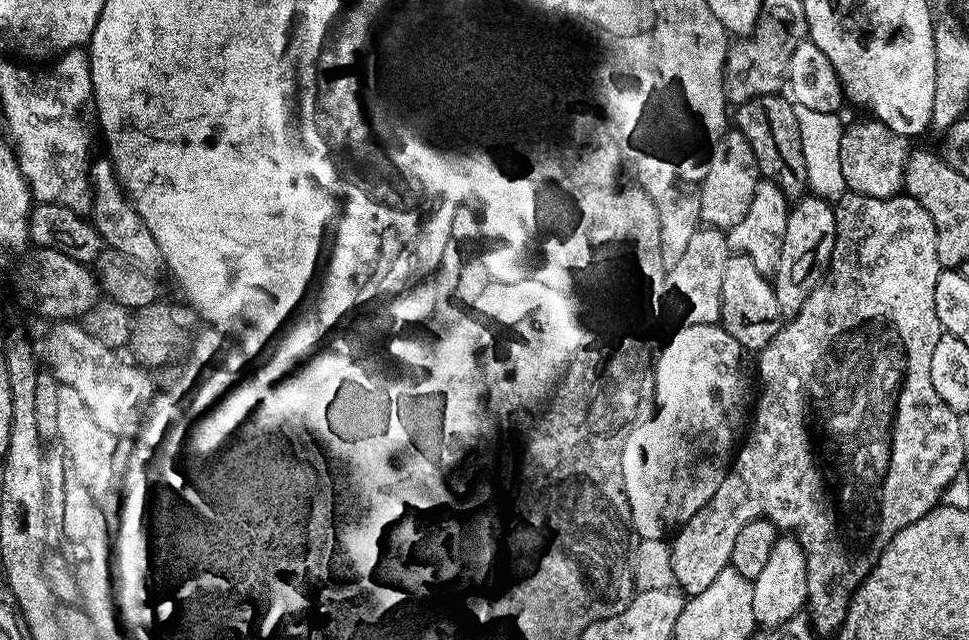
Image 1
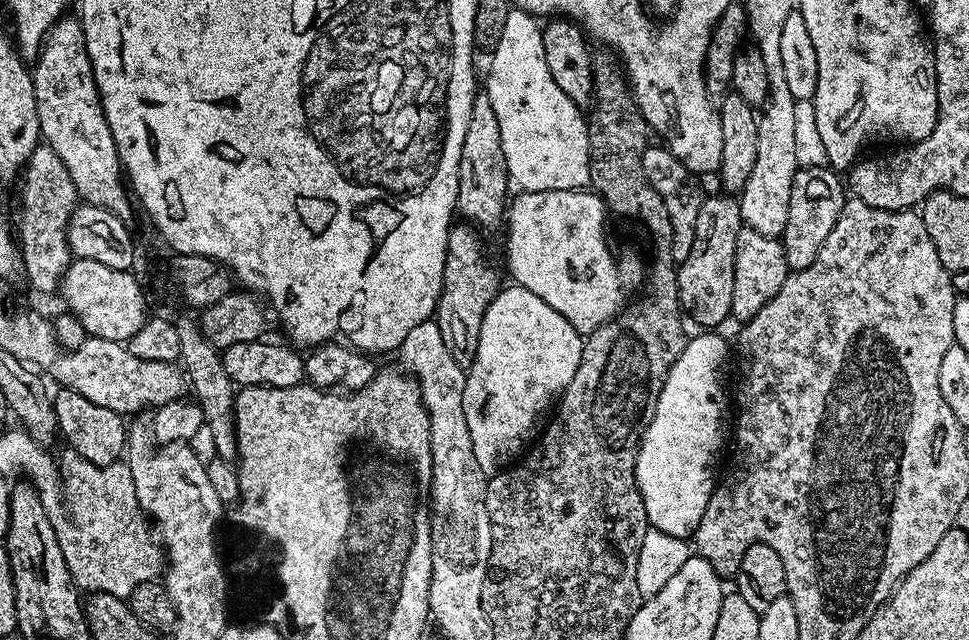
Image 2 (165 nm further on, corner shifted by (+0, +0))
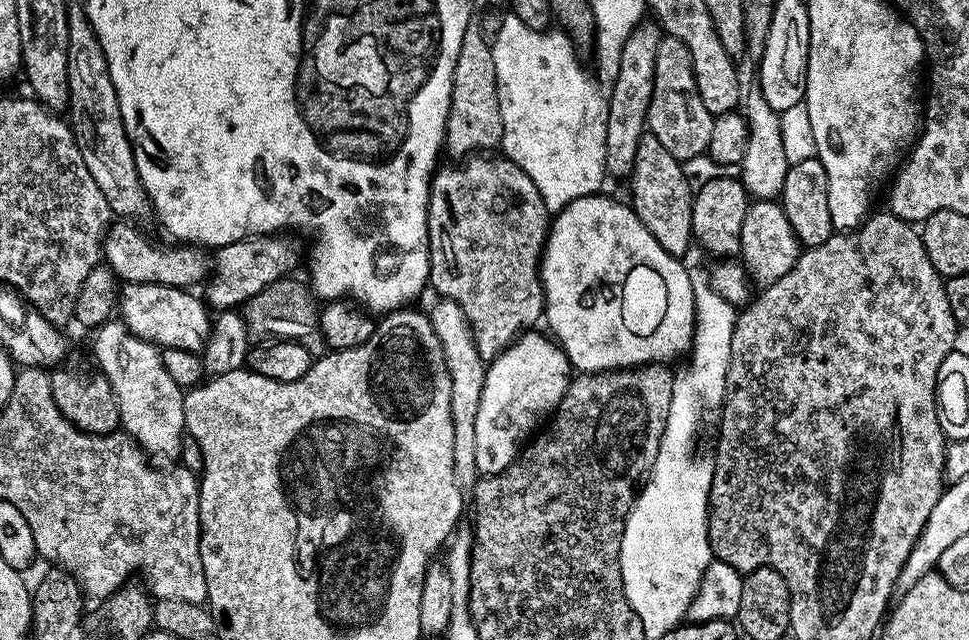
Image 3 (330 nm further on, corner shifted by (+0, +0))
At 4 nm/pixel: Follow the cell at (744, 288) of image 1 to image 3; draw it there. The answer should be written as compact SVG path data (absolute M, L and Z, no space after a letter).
M753 199L746 210L746 218L742 218L739 255L753 285L760 290L774 286L778 278L790 274L801 251L800 239L794 234L794 226L790 226L790 218L786 218L783 206L776 200Z

